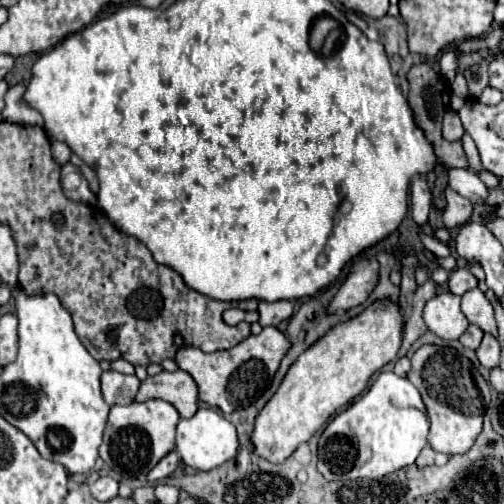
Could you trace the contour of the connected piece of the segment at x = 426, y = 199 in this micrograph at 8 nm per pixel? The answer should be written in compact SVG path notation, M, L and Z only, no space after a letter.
M415 178L411 182L411 214L413 220L417 222L417 226L423 226L427 222L431 210L431 192L425 180Z

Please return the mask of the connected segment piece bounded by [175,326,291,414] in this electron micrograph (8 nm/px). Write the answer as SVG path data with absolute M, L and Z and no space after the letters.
M267 326L257 336L255 334L247 336L231 350L219 350L207 354L199 348L181 346L175 354L175 364L193 376L193 380L199 386L199 400L229 414L233 410L247 408L269 388L279 368L279 362L289 350L289 346L291 344L283 332L279 332L273 326Z

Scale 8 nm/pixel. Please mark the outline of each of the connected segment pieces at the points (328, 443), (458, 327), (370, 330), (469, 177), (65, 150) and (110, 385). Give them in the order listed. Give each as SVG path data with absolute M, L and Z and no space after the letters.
M381 372L373 386L323 430L317 468L327 480L379 480L415 464L415 458L427 444L427 432L429 418L419 390L395 372Z
M451 292L437 294L431 298L423 310L423 320L427 328L443 340L457 340L469 326L465 314L459 308L461 298Z
M373 302L359 316L337 324L293 362L279 390L257 412L249 436L253 452L273 464L285 462L297 446L309 442L339 408L345 408L355 396L359 396L377 370L397 356L401 338L403 316L395 302Z
M449 168L449 186L465 196L467 200L471 200L473 204L479 204L479 206L489 206L487 204L487 198L489 198L489 188L481 182L481 178L477 174L473 174L471 170L455 170L455 168Z
M51 140L51 151L57 164L61 164L61 166L63 166L63 164L67 164L67 162L69 162L71 150L69 150L69 146L67 146L67 144L57 142L57 140Z
M107 370L101 374L101 392L109 406L113 404L131 404L139 388L139 378L135 374L121 374Z

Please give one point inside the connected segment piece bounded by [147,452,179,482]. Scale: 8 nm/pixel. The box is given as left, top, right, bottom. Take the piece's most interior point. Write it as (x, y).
(169, 463)

